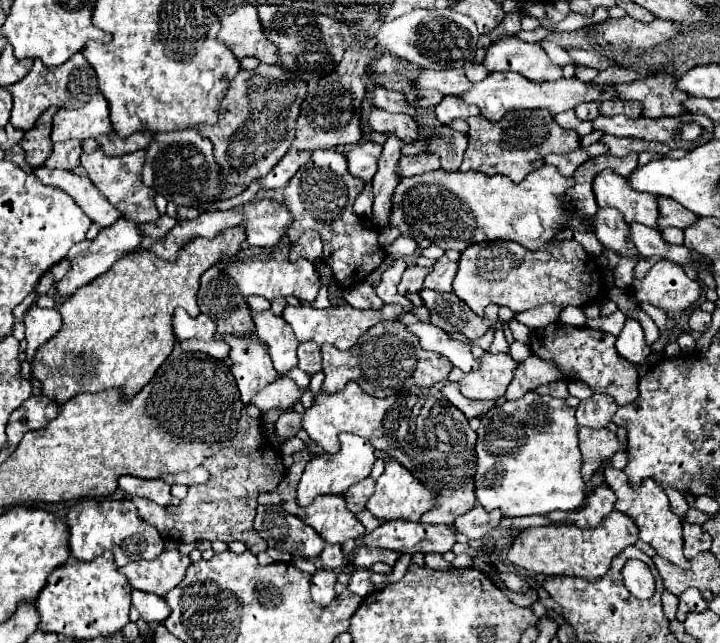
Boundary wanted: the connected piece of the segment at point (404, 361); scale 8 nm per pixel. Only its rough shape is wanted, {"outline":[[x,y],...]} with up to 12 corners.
{"outline":[[403,322],[369,328],[341,352],[321,346],[327,394],[433,386],[451,362]]}

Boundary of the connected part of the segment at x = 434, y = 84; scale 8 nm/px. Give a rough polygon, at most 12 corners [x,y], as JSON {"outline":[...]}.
{"outline":[[463,68],[423,70],[417,88],[463,94],[471,88]]}

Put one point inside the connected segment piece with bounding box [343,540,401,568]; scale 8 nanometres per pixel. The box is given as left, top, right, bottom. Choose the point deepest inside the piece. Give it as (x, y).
(364, 557)

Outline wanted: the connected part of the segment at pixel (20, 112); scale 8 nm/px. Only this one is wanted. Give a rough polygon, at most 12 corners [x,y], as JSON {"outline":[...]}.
{"outline":[[77,52],[59,68],[37,58],[7,86],[11,124],[29,130],[49,108],[79,108],[99,92]]}

